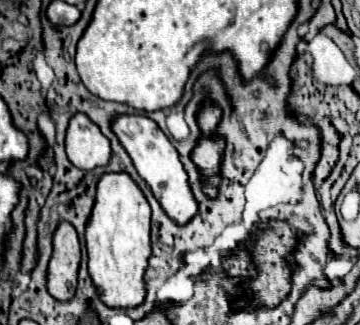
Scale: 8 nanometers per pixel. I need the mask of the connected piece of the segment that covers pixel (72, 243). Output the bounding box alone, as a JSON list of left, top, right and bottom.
[47,223,81,301]

